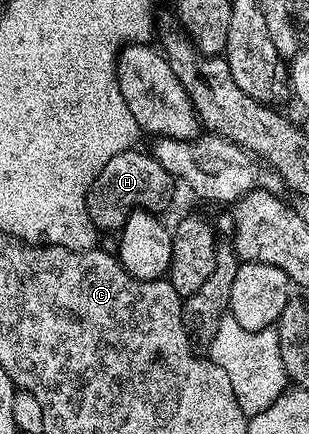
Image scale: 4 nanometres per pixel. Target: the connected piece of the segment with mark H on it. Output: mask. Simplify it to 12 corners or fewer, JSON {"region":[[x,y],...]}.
{"region":[[150,152],[113,155],[87,196],[100,231],[171,205],[175,178]]}

